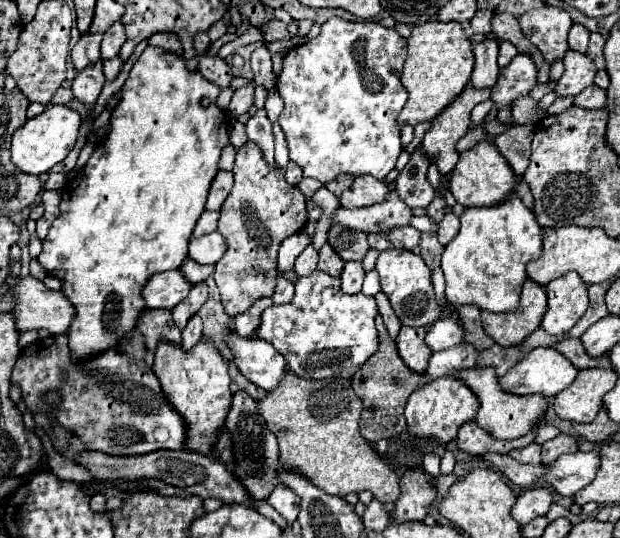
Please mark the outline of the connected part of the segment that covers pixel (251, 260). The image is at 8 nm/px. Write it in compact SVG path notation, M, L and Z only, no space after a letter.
M247 140L235 156L233 166L235 184L231 194L221 206L219 234L227 242L223 258L215 264L215 282L223 298L225 312L233 318L235 314L247 312L255 300L271 298L277 286L277 278L283 276L297 282L295 270L279 272L277 270L277 250L281 242L297 232L301 232L309 220L305 208L305 196L297 186L289 186L283 178L283 170L273 168L265 162L263 152L255 142Z

